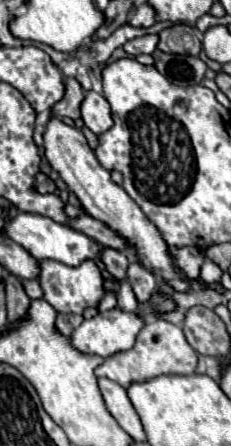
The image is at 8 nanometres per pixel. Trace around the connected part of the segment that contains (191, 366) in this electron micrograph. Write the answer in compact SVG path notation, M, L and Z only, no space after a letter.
M150 319L144 323L136 337L136 345L126 353L116 353L104 359L104 365L96 369L96 377L110 379L120 387L128 389L132 383L150 381L160 375L192 375L198 365L196 351L188 345L182 327L174 325L166 319Z

